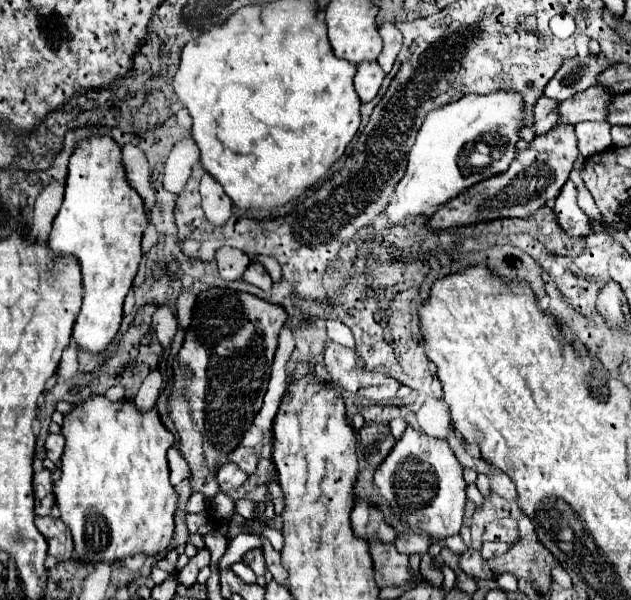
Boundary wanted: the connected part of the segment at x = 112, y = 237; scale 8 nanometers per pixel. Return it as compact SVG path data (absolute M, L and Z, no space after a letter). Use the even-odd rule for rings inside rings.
M94 134L80 140L70 156L66 196L54 220L48 246L54 254L76 256L82 266L82 310L72 330L81 349L100 352L114 340L122 322L124 298L142 258L140 240L146 226L144 202L126 178L122 148L110 136Z

